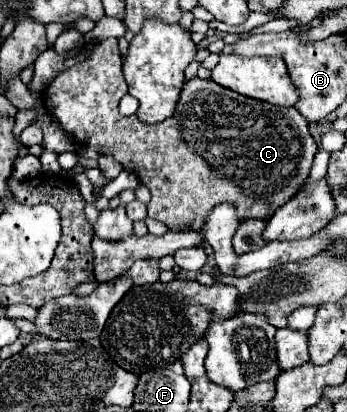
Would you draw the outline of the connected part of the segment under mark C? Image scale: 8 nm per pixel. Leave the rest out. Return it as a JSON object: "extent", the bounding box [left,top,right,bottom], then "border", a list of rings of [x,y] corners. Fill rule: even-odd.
{"extent":[44,37,318,231],"border":[[[108,37],[94,45],[90,57],[60,71],[44,91],[46,109],[54,115],[60,127],[78,143],[90,145],[102,155],[110,153],[126,171],[134,173],[152,193],[148,217],[166,223],[174,231],[200,231],[204,219],[218,203],[232,203],[240,223],[248,219],[268,221],[298,193],[302,181],[308,179],[312,159],[318,151],[318,145],[308,131],[308,121],[294,107],[276,107],[266,101],[244,97],[212,79],[194,77],[184,81],[174,115],[154,125],[142,123],[136,115],[124,117],[118,111],[122,97],[124,75],[116,37]]]}

